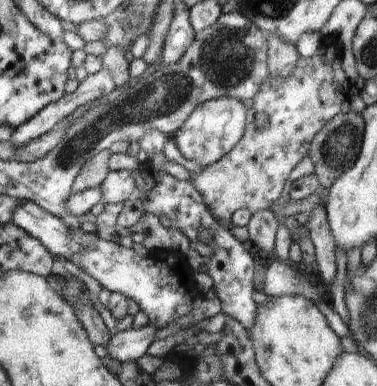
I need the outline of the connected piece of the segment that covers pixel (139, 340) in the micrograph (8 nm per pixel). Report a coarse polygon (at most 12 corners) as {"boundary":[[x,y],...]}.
{"boundary":[[159,326],[119,331],[106,346],[119,362],[136,362]]}

